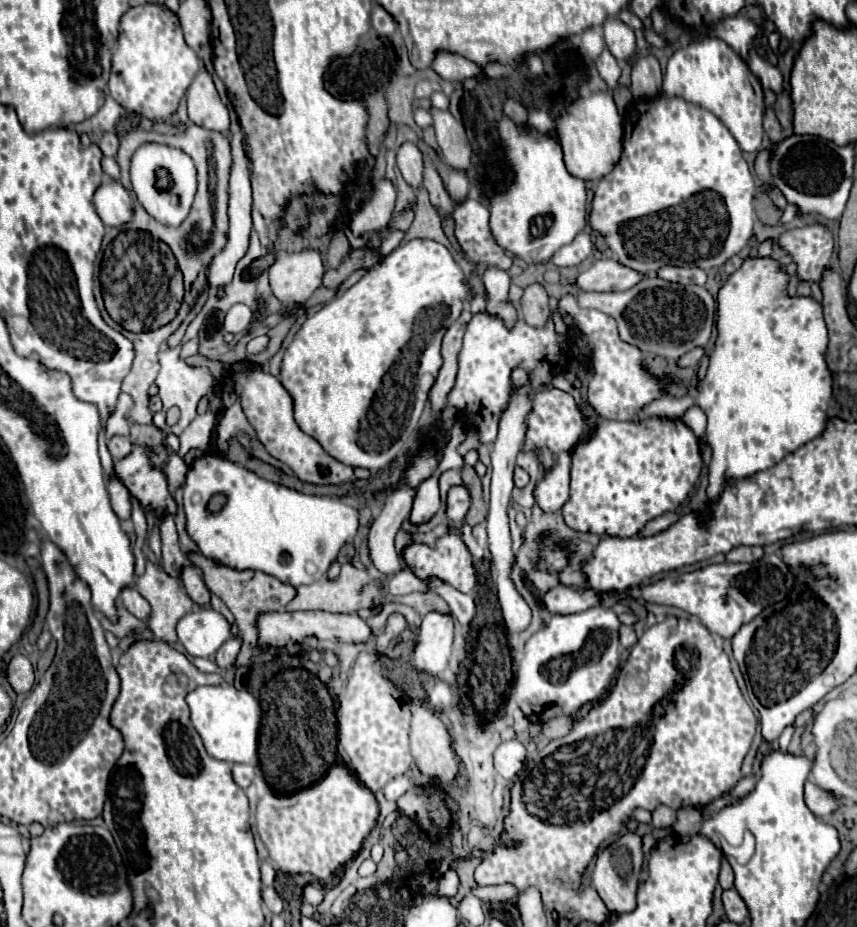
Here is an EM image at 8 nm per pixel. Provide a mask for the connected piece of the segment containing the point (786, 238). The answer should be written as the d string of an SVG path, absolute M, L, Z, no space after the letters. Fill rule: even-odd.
M811 222L803 228L793 228L777 238L781 250L785 250L797 264L797 278L805 282L817 282L823 272L833 268L835 234L819 222Z

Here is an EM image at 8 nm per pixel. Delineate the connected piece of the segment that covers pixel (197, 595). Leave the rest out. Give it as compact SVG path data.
M187 564L181 568L181 576L179 576L185 592L201 606L209 606L209 590L205 586L205 582L201 580L199 572L195 570L193 564Z

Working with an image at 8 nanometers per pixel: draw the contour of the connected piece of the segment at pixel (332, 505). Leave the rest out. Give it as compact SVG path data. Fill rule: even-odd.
M205 454L197 458L183 484L183 506L187 516L187 534L199 546L199 552L217 564L235 570L259 570L265 572L283 584L301 586L313 584L327 574L329 564L337 558L341 546L351 540L357 532L357 510L355 506L331 498L331 496L311 496L301 494L297 490L273 484L269 480L259 478L257 474L245 470L243 466L213 454ZM213 494L225 494L227 504L219 514L207 512L207 502Z

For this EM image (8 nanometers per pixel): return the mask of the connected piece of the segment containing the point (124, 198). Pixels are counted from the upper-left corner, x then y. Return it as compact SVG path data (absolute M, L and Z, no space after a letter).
M105 180L97 188L93 204L105 226L119 226L131 222L133 200L129 192L115 180Z

